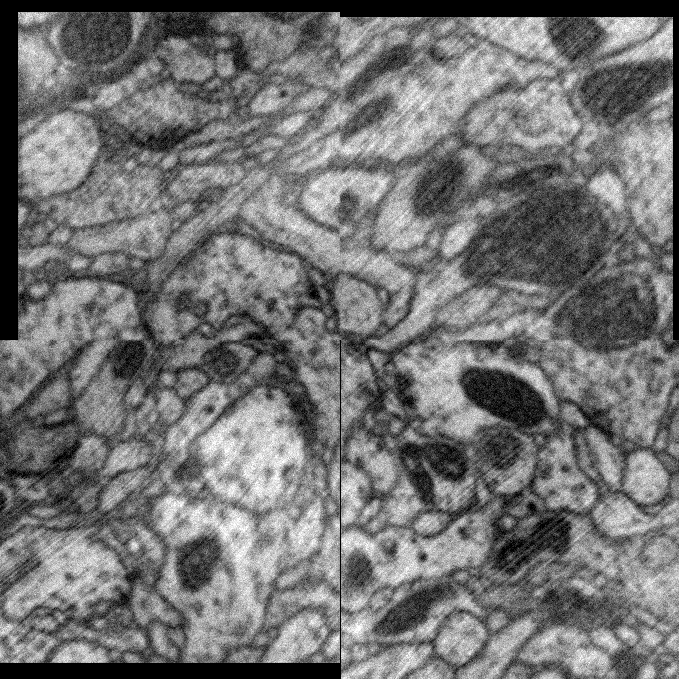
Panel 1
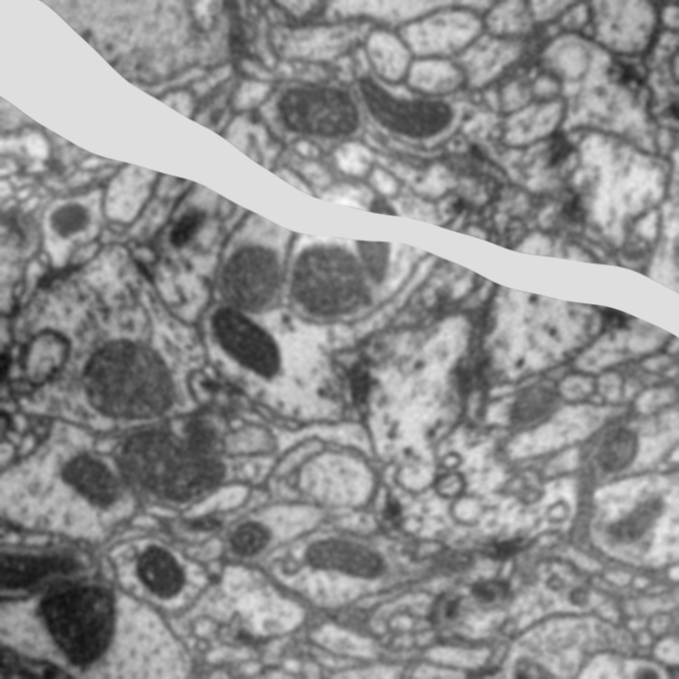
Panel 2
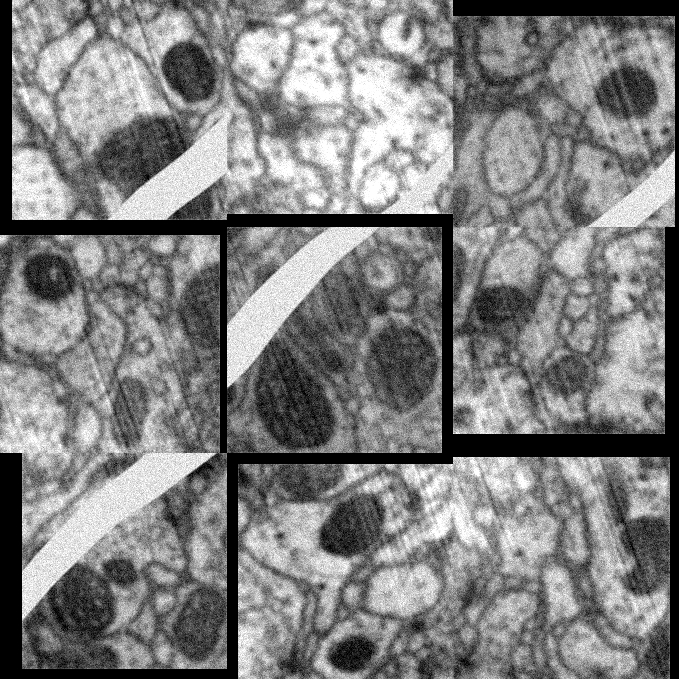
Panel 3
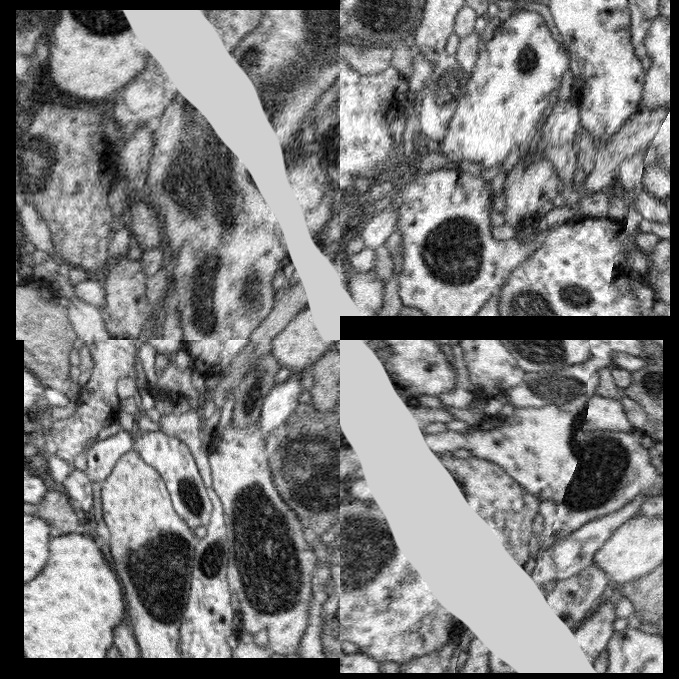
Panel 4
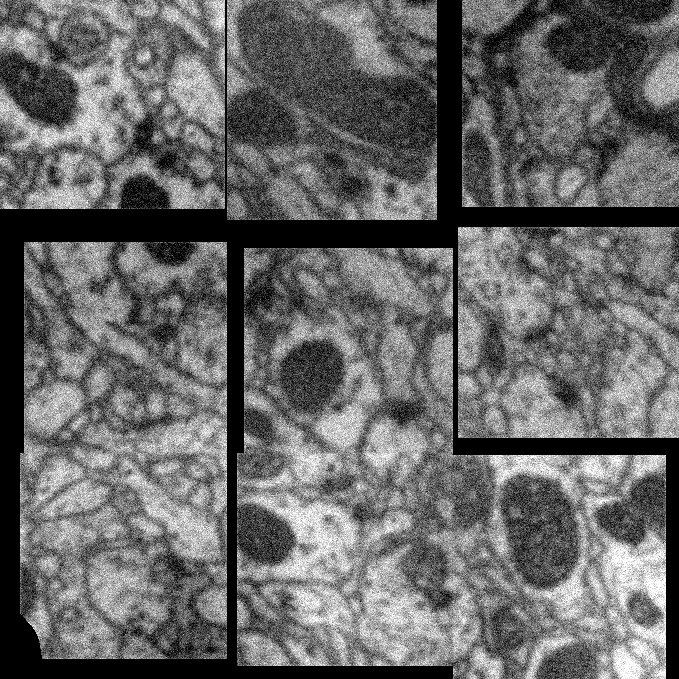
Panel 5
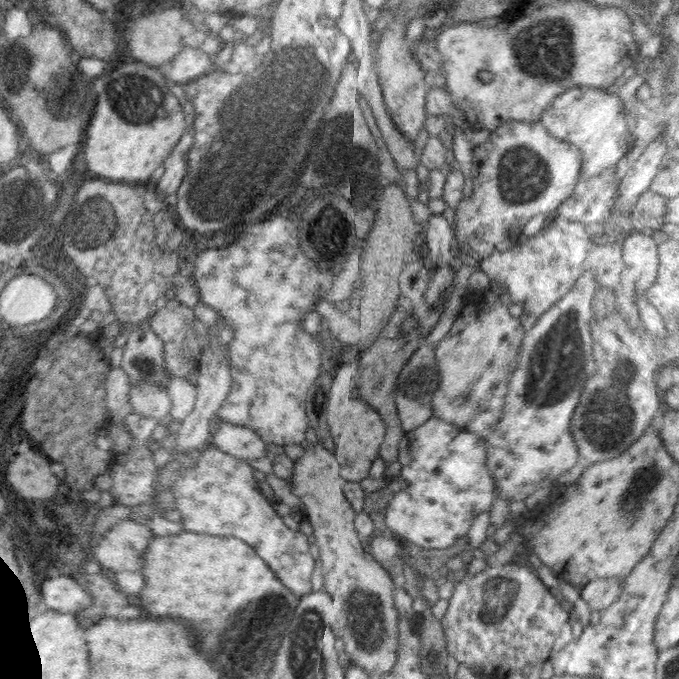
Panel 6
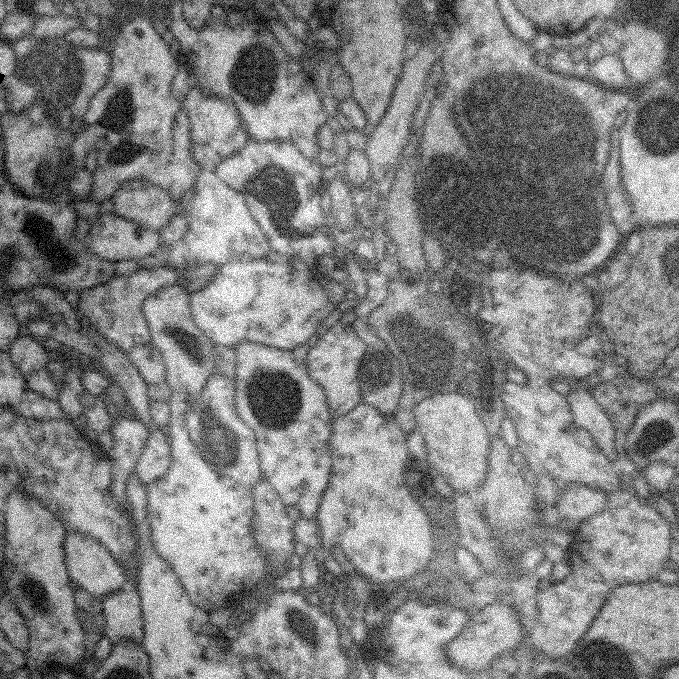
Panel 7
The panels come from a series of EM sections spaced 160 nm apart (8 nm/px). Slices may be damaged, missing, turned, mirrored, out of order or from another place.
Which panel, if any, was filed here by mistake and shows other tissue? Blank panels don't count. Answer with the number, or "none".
none

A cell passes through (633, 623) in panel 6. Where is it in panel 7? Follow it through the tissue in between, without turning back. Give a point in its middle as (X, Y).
(178, 637)

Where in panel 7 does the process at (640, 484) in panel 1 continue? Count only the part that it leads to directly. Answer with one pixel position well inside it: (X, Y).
(90, 564)

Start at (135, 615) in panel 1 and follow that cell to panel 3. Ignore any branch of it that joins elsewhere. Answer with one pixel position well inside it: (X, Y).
(404, 111)

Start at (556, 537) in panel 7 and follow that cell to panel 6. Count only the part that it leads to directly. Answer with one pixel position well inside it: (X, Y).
(358, 595)

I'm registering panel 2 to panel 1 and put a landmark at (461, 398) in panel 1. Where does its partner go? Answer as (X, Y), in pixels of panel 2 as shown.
(283, 350)

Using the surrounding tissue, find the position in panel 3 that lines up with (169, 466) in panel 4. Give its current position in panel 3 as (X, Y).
(158, 47)

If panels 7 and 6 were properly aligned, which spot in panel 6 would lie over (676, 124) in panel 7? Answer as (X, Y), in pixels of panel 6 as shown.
(122, 108)

